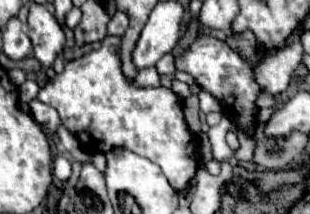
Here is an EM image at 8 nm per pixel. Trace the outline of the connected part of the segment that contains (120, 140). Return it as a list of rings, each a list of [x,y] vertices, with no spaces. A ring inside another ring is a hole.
[[[105,36],[99,50],[65,62],[63,74],[39,90],[39,100],[59,112],[61,122],[87,152],[91,148],[103,154],[113,148],[131,150],[155,162],[169,184],[181,190],[197,172],[197,146],[183,118],[183,102],[171,88],[141,88],[125,78],[119,52],[121,38]]]

